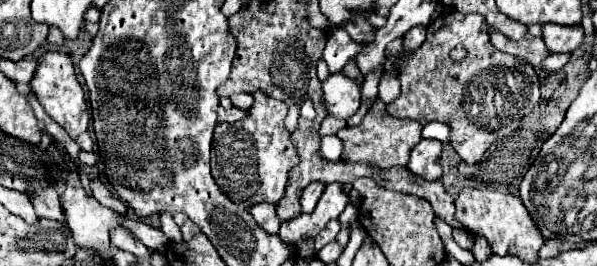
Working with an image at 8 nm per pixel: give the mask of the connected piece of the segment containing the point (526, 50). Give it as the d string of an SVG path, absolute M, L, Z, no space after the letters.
M489 27L489 35L491 35L493 47L497 47L503 53L511 53L511 55L517 55L517 57L525 59L527 63L531 63L537 69L539 77L543 77L543 79L549 77L549 71L541 71L541 63L543 63L543 59L547 59L551 55L551 51L545 47L541 37L527 35L521 41L511 41L503 33L495 31L493 27Z

